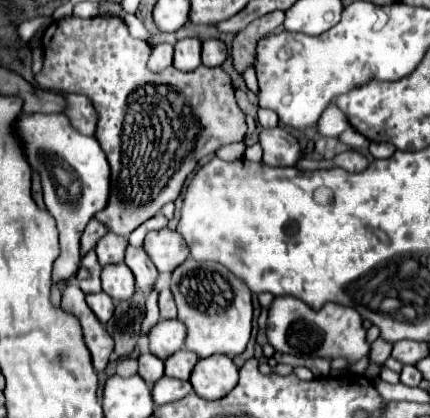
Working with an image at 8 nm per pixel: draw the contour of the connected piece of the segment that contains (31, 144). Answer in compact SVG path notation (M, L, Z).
M27 115L17 121L17 135L23 141L23 151L35 171L41 173L47 211L57 221L61 255L53 265L53 285L73 279L79 271L81 247L79 239L87 223L109 201L109 165L95 137L75 131L65 115Z

